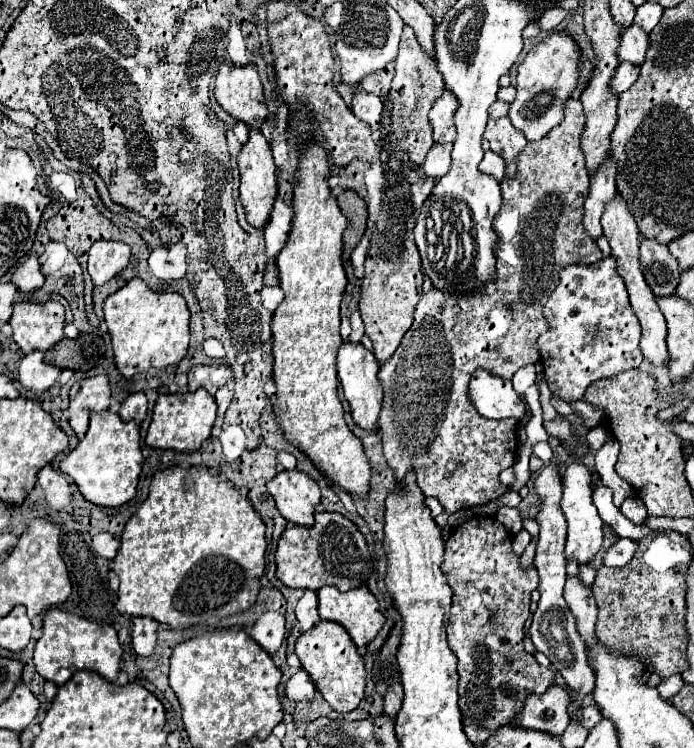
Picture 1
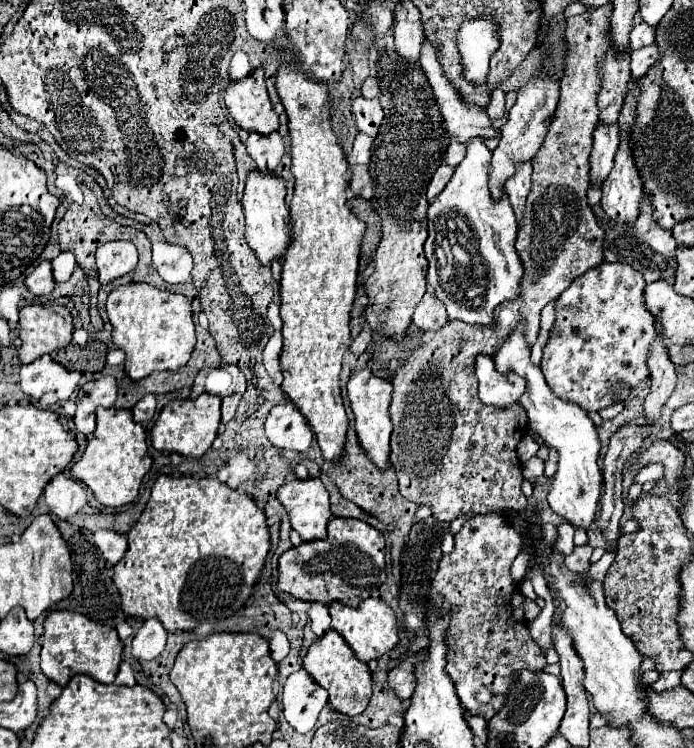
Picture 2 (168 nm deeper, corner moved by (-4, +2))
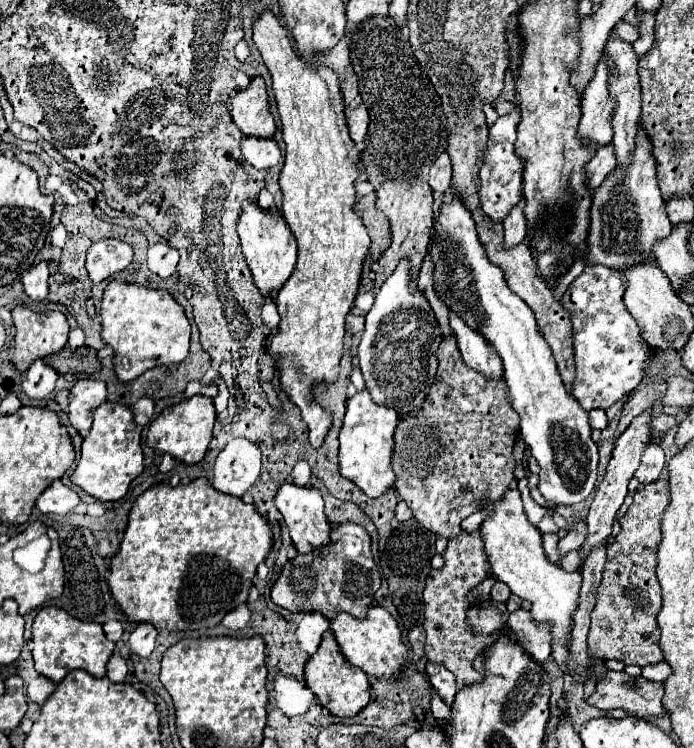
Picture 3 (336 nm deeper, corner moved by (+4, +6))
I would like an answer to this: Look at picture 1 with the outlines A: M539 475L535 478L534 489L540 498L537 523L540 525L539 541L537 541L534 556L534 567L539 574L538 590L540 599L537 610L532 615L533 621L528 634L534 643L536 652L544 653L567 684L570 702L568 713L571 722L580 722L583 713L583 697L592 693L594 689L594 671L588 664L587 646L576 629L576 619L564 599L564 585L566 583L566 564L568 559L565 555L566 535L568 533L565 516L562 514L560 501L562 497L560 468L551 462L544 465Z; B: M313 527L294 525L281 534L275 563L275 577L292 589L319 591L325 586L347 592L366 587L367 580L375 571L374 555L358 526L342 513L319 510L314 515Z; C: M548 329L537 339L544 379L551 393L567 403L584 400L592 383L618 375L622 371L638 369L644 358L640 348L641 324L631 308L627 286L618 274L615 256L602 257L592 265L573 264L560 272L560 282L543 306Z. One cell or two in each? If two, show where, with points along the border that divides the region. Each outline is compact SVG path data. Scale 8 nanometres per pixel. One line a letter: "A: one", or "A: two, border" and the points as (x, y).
A: one
B: one
C: one

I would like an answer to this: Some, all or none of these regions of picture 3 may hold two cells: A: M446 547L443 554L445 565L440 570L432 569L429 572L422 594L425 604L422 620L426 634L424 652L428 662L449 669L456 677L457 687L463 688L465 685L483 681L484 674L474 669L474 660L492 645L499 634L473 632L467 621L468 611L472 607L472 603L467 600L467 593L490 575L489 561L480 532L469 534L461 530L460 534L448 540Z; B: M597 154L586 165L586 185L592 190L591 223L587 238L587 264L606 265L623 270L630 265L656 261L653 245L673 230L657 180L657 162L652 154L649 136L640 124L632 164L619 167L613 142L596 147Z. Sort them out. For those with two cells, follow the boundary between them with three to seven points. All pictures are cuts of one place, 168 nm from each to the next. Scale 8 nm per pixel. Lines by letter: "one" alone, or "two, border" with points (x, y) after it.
A: one
B: two, border (618, 167), (604, 179), (592, 190)

